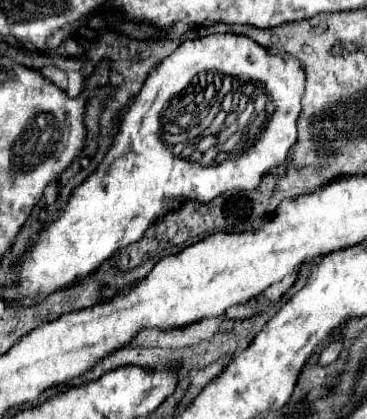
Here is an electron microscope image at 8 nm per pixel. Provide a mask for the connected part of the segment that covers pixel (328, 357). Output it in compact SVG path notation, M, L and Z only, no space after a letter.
M337 337L323 353L321 353L321 357L319 357L319 363L321 365L329 365L329 363L333 363L337 357L339 357L339 351L341 351L341 339Z

